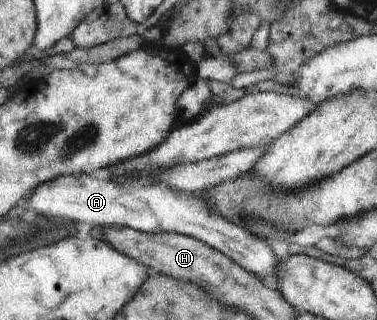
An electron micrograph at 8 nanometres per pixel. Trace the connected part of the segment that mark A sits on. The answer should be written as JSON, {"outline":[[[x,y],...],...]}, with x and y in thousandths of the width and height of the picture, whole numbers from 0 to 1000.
{"outline":[[[186,544],[106,575],[72,616],[80,653],[122,681],[178,684],[199,694],[310,709],[337,709],[387,728],[480,728],[520,744],[578,788],[589,788],[647,844],[706,875],[732,875],[732,831],[748,819],[716,763],[679,744],[658,719],[618,700],[557,656],[546,613],[477,594],[430,594],[419,572],[377,569],[363,559],[297,566],[268,547]]]}

